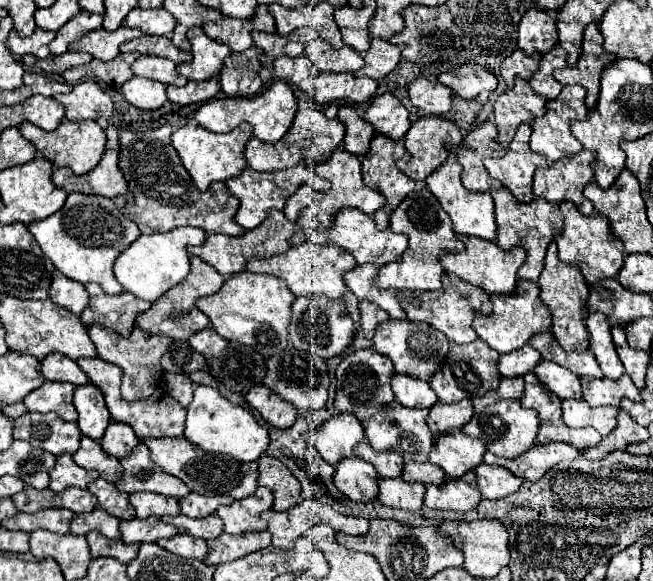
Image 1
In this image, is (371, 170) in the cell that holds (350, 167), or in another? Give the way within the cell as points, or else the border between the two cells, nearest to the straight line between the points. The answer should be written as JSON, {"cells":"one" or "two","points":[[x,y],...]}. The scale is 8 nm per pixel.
{"cells":"two","points":[[360,158],[361,175],[364,184],[367,187],[377,190],[378,192],[380,192],[380,194],[383,194],[385,196],[385,204],[372,216]]}

